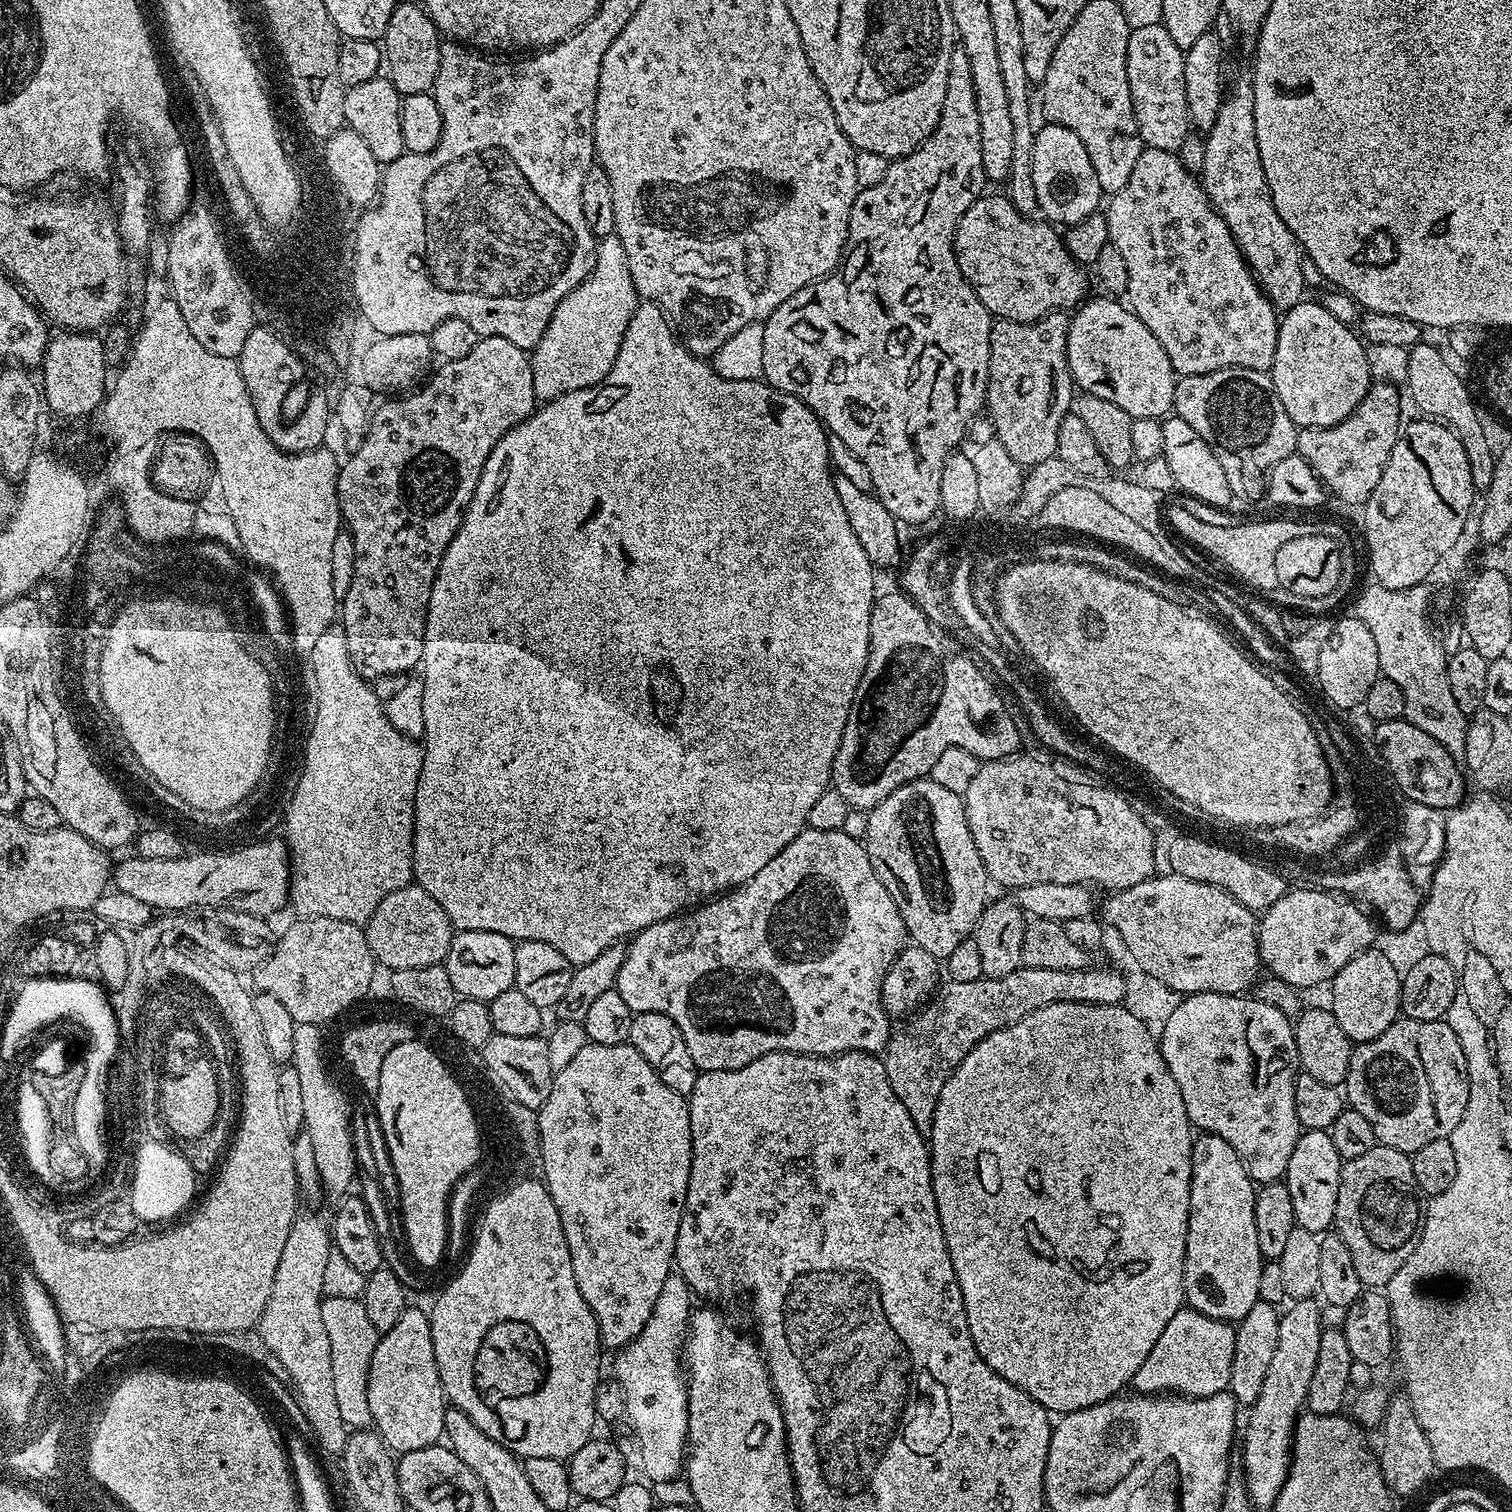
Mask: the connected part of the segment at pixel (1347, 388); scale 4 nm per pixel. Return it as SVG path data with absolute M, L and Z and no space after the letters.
M1319 302L1308 303L1298 303L1283 313L1270 375L1297 429L1329 428L1356 409L1374 381L1366 362L1365 341Z

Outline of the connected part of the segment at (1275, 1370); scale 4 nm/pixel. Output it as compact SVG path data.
M1313 1297L1293 1301L1290 1308L1281 1315L1278 1330L1278 1347L1270 1361L1266 1379L1262 1381L1262 1390L1258 1398L1247 1409L1248 1425L1243 1425L1244 1465L1242 1471L1252 1505L1258 1510L1271 1510L1276 1504L1278 1494L1288 1477L1288 1468L1292 1465L1292 1450L1298 1413L1305 1407L1310 1390L1310 1378L1314 1378L1314 1365L1318 1362L1318 1342L1324 1333L1321 1322L1322 1308Z

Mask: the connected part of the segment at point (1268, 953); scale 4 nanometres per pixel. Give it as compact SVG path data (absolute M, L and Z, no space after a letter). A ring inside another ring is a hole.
M1312 887L1293 888L1259 917L1256 941L1260 947L1260 963L1271 975L1298 990L1315 984L1327 985L1346 962L1373 947L1377 925L1374 920L1372 925L1371 919L1359 903L1343 895Z

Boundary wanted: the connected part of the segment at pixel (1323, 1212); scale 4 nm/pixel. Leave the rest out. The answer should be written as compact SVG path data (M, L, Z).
M1301 1131L1298 1142L1294 1142L1294 1154L1290 1154L1290 1166L1286 1166L1282 1182L1290 1190L1296 1226L1302 1230L1324 1234L1335 1225L1341 1163L1338 1150L1334 1150L1331 1131Z

